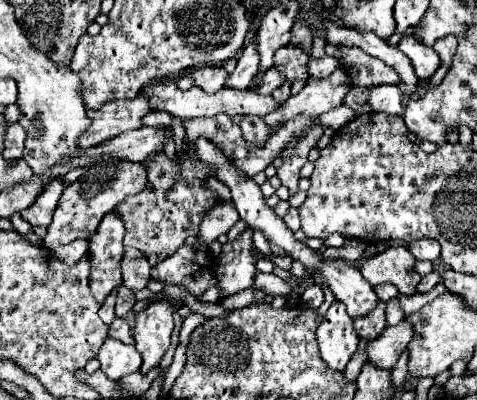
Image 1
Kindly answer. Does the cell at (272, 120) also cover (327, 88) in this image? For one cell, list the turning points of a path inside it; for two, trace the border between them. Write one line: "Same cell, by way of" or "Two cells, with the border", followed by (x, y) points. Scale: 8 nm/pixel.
Same cell, by way of (299, 104)

